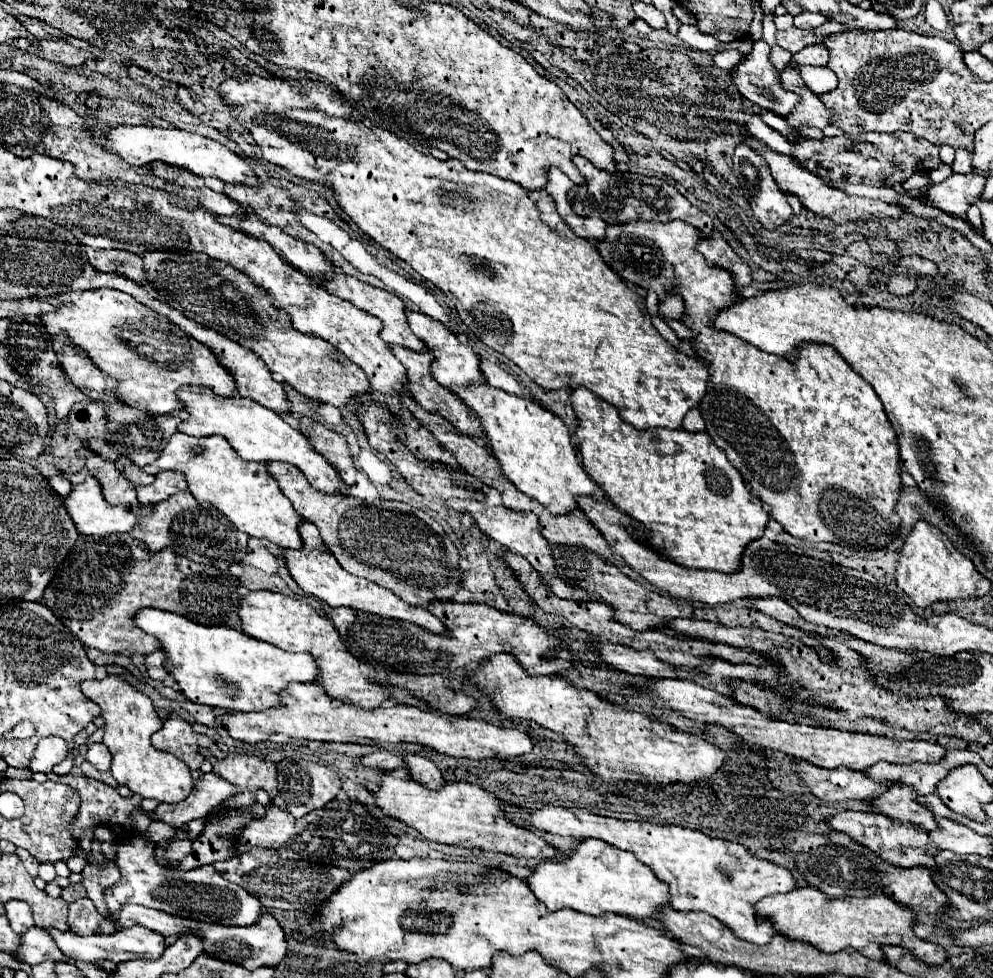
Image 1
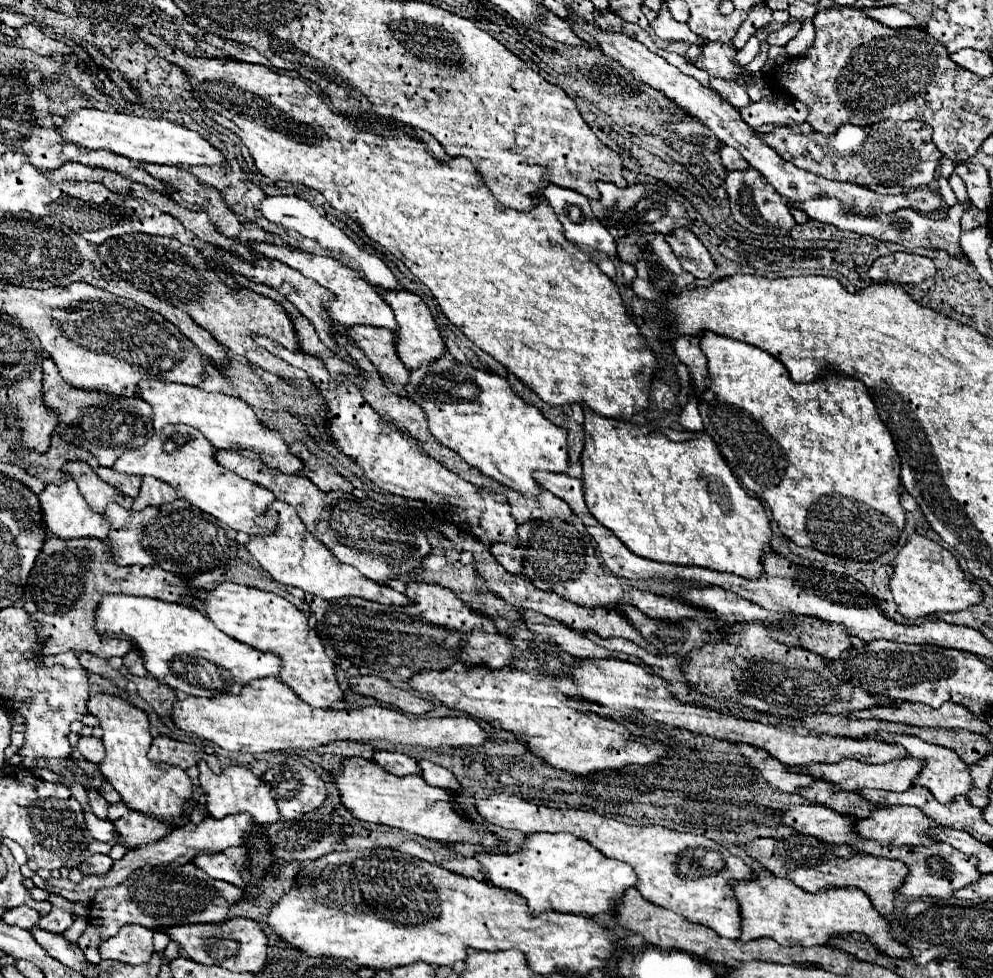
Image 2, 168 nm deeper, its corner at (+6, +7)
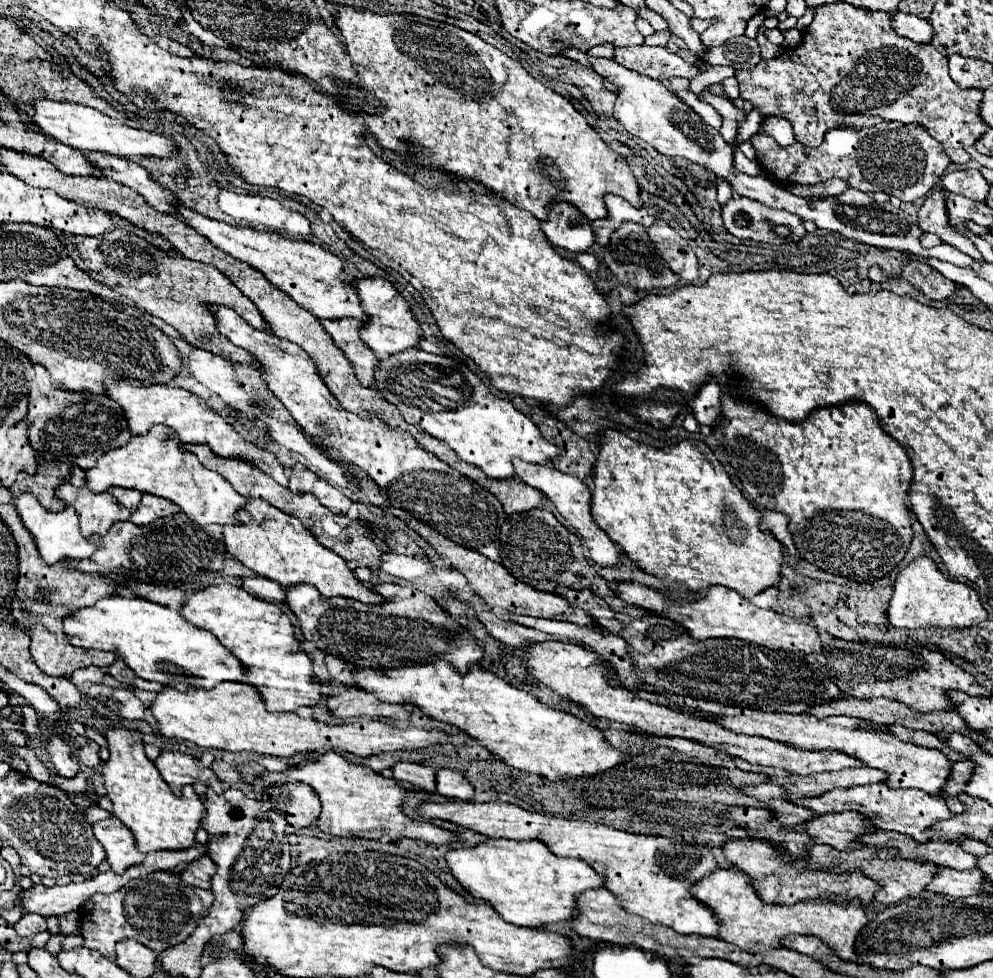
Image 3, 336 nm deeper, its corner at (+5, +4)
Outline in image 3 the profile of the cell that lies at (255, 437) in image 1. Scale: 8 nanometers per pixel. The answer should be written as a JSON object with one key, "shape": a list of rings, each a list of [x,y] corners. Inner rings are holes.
{"shape":[[[110,380],[110,382],[106,382],[106,394],[110,398],[114,398],[124,408],[124,414],[126,414],[126,420],[128,420],[132,434],[146,434],[154,424],[166,424],[178,432],[182,442],[208,444],[222,458],[244,458],[246,462],[250,462],[254,466],[262,466],[262,468],[270,470],[270,476],[280,486],[288,484],[286,470],[278,462],[274,452],[262,450],[256,444],[246,442],[222,414],[218,414],[202,398],[198,398],[196,394],[192,394],[188,390],[182,390],[176,386],[164,386],[164,384],[138,388],[138,386],[124,382],[124,380]]]}

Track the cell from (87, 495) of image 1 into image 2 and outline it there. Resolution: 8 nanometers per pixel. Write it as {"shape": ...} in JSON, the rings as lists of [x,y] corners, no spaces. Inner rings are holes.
{"shape":[[[65,481],[63,485],[45,485],[45,489],[37,495],[43,515],[43,525],[47,531],[51,531],[59,539],[81,539],[81,537],[93,537],[93,539],[107,539],[107,523],[103,521],[103,515],[95,515],[89,511],[85,499],[79,495],[79,489],[75,483]]]}

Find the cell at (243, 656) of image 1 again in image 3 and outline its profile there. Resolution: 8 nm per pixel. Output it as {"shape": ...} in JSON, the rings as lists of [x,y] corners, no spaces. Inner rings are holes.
{"shape":[[[108,596],[98,600],[92,608],[76,610],[70,616],[64,618],[64,632],[68,634],[70,642],[74,646],[82,648],[96,648],[96,650],[112,650],[116,652],[140,678],[144,680],[156,680],[164,686],[172,686],[180,692],[186,692],[190,688],[202,688],[210,690],[216,684],[224,680],[240,680],[244,678],[246,666],[240,666],[240,660],[230,654],[222,642],[214,634],[208,634],[206,630],[200,630],[198,626],[192,626],[180,612],[170,610],[166,606],[154,604],[144,598],[126,598],[126,596]]]}

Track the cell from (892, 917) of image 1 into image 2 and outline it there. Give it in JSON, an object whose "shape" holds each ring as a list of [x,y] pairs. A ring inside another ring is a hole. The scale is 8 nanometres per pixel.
{"shape":[[[755,875],[753,879],[733,881],[735,899],[741,911],[741,937],[739,941],[751,941],[759,937],[769,937],[783,947],[801,945],[813,947],[827,943],[827,935],[839,933],[863,933],[877,947],[877,951],[905,959],[907,947],[895,943],[887,935],[887,921],[873,909],[871,901],[857,887],[849,889],[821,889],[817,893],[807,893],[795,887],[789,879],[779,879],[775,875]]]}

